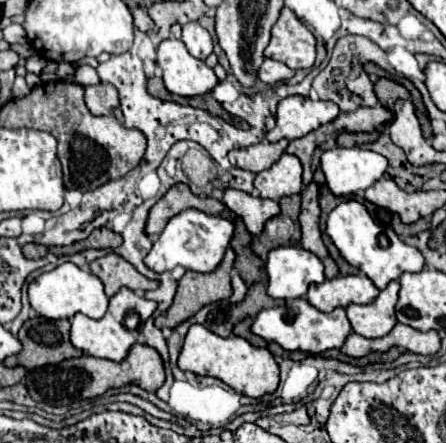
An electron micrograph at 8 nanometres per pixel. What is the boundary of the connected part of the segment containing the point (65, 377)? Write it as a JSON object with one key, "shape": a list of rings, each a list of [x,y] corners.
{"shape":[[[134,344],[122,362],[112,362],[96,356],[70,358],[60,364],[36,368],[34,374],[28,372],[26,382],[28,392],[36,402],[48,402],[52,406],[74,404],[76,400],[102,396],[106,390],[122,388],[126,384],[138,384],[144,390],[158,390],[164,384],[164,362],[154,348],[146,344]]]}

